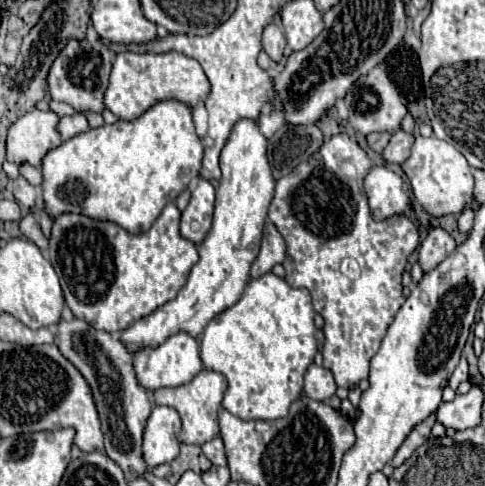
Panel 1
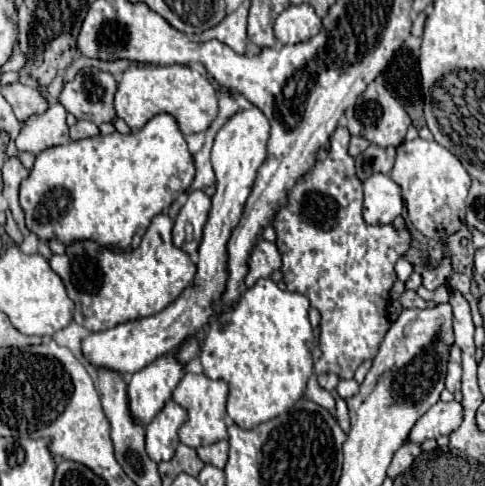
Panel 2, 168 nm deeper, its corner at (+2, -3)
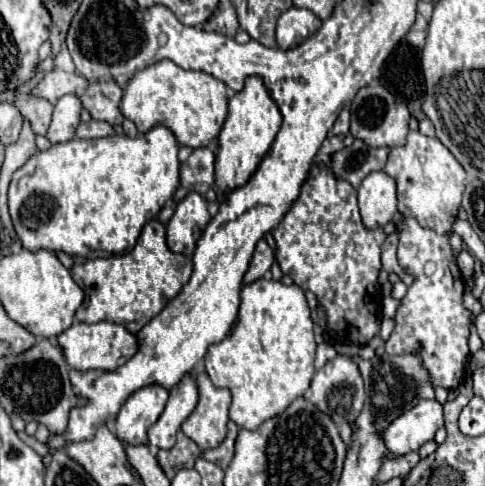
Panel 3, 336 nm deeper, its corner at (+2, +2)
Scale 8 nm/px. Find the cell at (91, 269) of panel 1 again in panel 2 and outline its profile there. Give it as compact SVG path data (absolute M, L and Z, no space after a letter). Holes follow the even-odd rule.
M157 214L147 228L141 246L131 252L111 250L93 240L75 240L65 248L65 254L53 254L49 264L63 280L69 298L75 304L73 320L89 332L103 332L121 322L153 316L191 284L195 264L189 254L175 248L171 240L173 220L167 214Z

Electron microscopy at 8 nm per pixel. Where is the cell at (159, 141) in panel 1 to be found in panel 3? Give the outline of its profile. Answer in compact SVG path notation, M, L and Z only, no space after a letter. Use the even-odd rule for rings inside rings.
M157 125L141 137L71 139L53 145L13 173L9 215L15 235L27 251L63 251L85 255L85 247L129 253L143 225L155 219L179 187L179 145L173 133Z

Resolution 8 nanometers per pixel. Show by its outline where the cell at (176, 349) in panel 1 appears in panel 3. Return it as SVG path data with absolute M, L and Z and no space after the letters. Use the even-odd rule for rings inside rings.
M157 385L135 391L117 415L117 437L125 445L147 445L147 429L157 421L167 401L167 391Z

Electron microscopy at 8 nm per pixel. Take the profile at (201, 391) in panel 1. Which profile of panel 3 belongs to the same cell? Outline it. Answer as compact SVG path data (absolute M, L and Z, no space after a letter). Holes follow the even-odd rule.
M205 373L193 377L197 379L199 387L199 403L181 425L181 431L191 441L195 441L201 451L205 451L217 447L227 435L227 411L231 405L231 391L215 387Z

